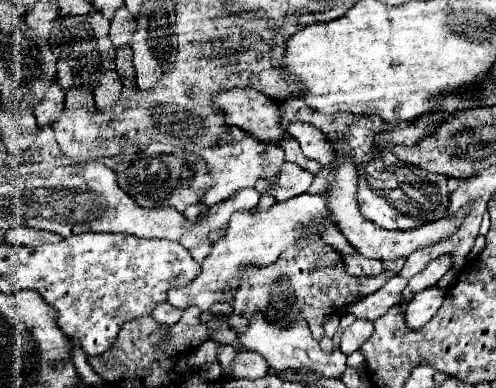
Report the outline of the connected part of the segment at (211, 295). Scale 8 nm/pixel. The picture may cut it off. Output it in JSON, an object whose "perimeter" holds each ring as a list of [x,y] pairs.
{"perimeter":[[[300,194],[286,202],[274,204],[266,212],[250,212],[250,214],[234,214],[226,234],[212,244],[212,252],[200,262],[200,274],[184,286],[174,286],[168,292],[168,304],[174,308],[186,310],[190,306],[198,306],[200,310],[210,310],[214,302],[228,302],[238,288],[238,274],[244,266],[256,264],[266,266],[274,262],[290,244],[300,240],[300,236],[316,226],[318,218],[326,218],[324,196]]]}

